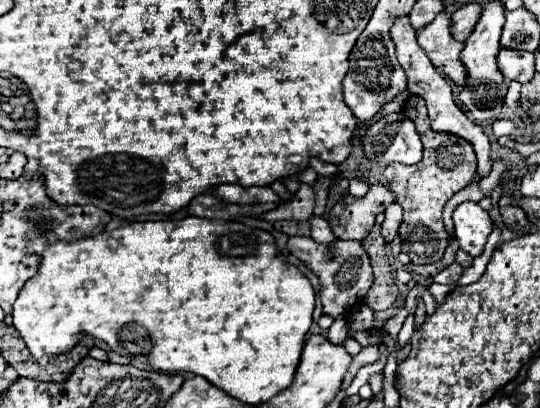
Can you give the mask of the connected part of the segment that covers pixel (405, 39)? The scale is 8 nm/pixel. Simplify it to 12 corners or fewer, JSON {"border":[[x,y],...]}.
{"border":[[408,17],[390,29],[408,91],[430,127],[472,143],[478,179],[492,171],[490,139],[460,111],[452,85],[416,43]]}

